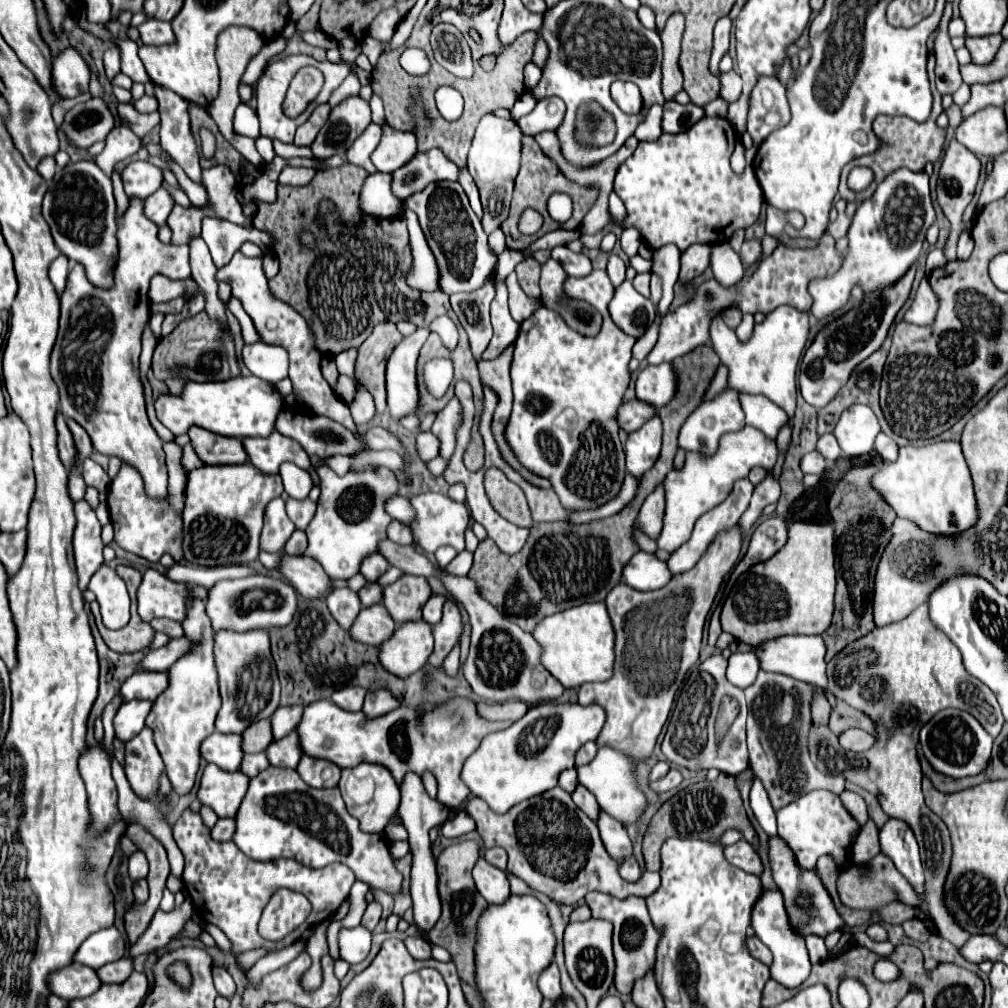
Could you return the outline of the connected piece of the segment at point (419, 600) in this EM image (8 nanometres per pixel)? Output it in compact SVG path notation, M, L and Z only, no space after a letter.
M402 575L394 583L384 587L382 605L388 609L390 617L396 625L406 621L418 621L422 615L422 605L432 595L424 577L418 575Z

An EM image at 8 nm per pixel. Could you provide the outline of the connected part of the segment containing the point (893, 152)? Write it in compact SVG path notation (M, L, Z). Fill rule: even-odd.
M930 53L927 61L927 73L930 83L932 83L932 95L934 95L934 103L932 103L932 113L928 117L928 121L924 123L918 123L918 121L912 121L908 117L886 117L886 115L878 115L872 123L872 131L874 135L880 139L880 147L876 149L876 153L872 155L864 155L864 157L858 157L854 161L850 161L844 169L842 169L842 177L840 177L840 197L844 197L846 201L864 201L866 197L870 197L876 189L876 185L892 171L900 169L900 167L908 167L910 171L922 171L926 163L934 163L940 153L942 153L942 145L944 145L944 137L946 137L946 131L940 129L936 125L936 117L942 113L942 105L940 105L940 93L936 91L936 76L935 76L935 56L934 53ZM854 167L868 167L874 171L874 181L872 185L868 185L868 189L860 191L860 193L854 193L852 189L848 189L848 183L846 183L846 177L848 173L854 169Z

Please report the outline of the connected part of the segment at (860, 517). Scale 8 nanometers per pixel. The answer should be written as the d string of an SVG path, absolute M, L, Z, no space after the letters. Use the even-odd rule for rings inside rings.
M852 467L838 483L834 493L828 501L828 511L832 515L834 523L834 537L836 537L836 597L834 597L834 625L830 625L828 631L822 633L824 643L828 647L826 659L842 651L848 643L856 641L858 637L864 637L870 633L876 625L872 619L872 595L868 595L868 589L872 589L872 579L876 573L876 565L880 561L880 555L890 539L890 527L896 519L896 513L890 509L890 505L870 487L870 477L876 473L876 467Z

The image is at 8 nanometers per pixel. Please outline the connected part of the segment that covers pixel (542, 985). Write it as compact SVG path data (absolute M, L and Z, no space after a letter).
M552 961L552 965L548 965L548 969L544 969L544 973L540 973L538 977L538 989L544 997L556 1001L562 995L560 989L560 971L558 965Z

